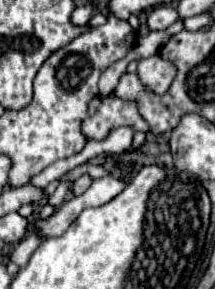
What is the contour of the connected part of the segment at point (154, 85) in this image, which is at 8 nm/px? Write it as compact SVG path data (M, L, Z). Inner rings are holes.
M153 56L153 58L145 58L139 62L137 74L149 90L163 94L171 86L171 80L175 78L175 66L163 60L161 56Z

